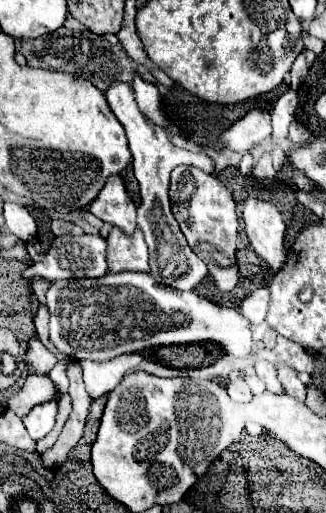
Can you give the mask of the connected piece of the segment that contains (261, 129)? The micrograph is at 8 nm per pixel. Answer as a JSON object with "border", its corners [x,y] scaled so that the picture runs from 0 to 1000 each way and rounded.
{"border":[[[776,214],[715,238],[684,261],[678,277],[733,300],[752,300],[791,277],[831,261],[831,226],[825,218]]]}

